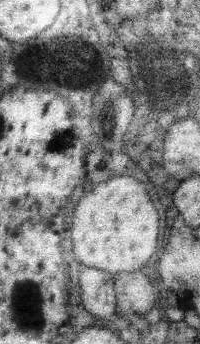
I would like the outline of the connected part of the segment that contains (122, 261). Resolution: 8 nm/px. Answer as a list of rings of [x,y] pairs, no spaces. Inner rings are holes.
[[[114,177],[110,181],[104,181],[95,185],[74,207],[72,221],[69,225],[69,238],[72,244],[70,253],[80,267],[89,267],[103,271],[110,276],[117,273],[130,273],[139,269],[150,269],[158,248],[158,213],[146,194],[144,184],[133,177]]]

